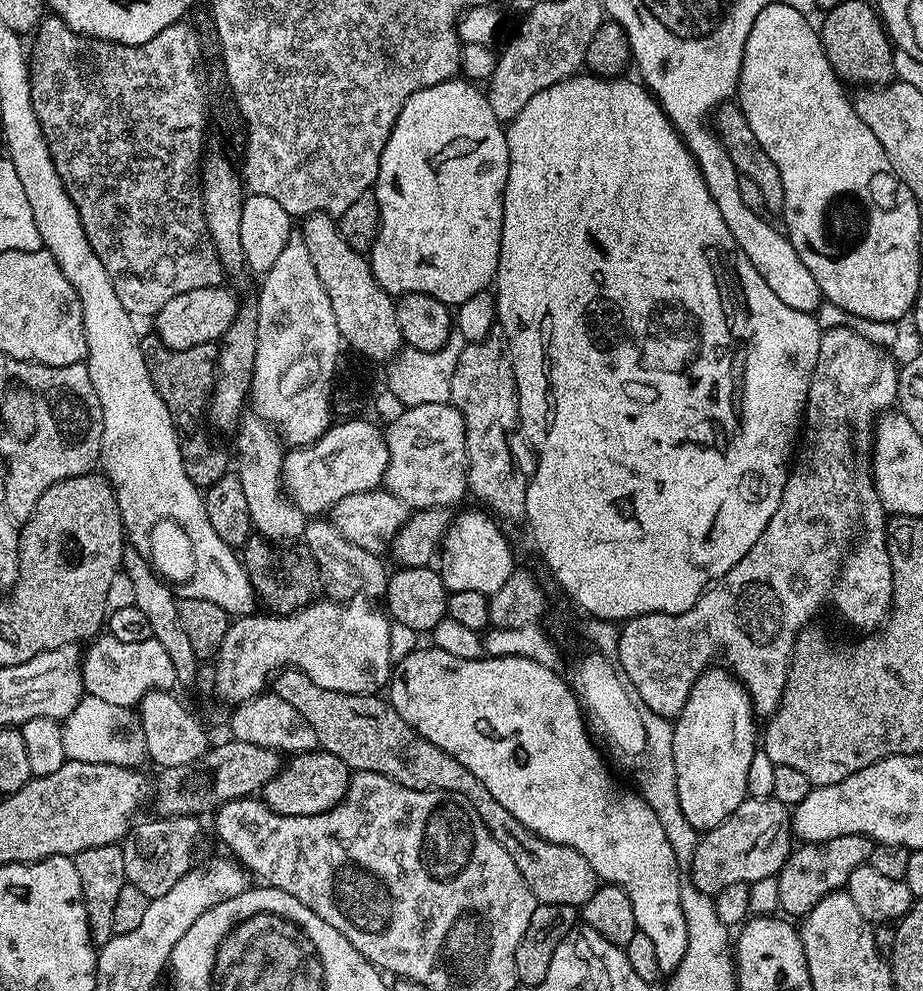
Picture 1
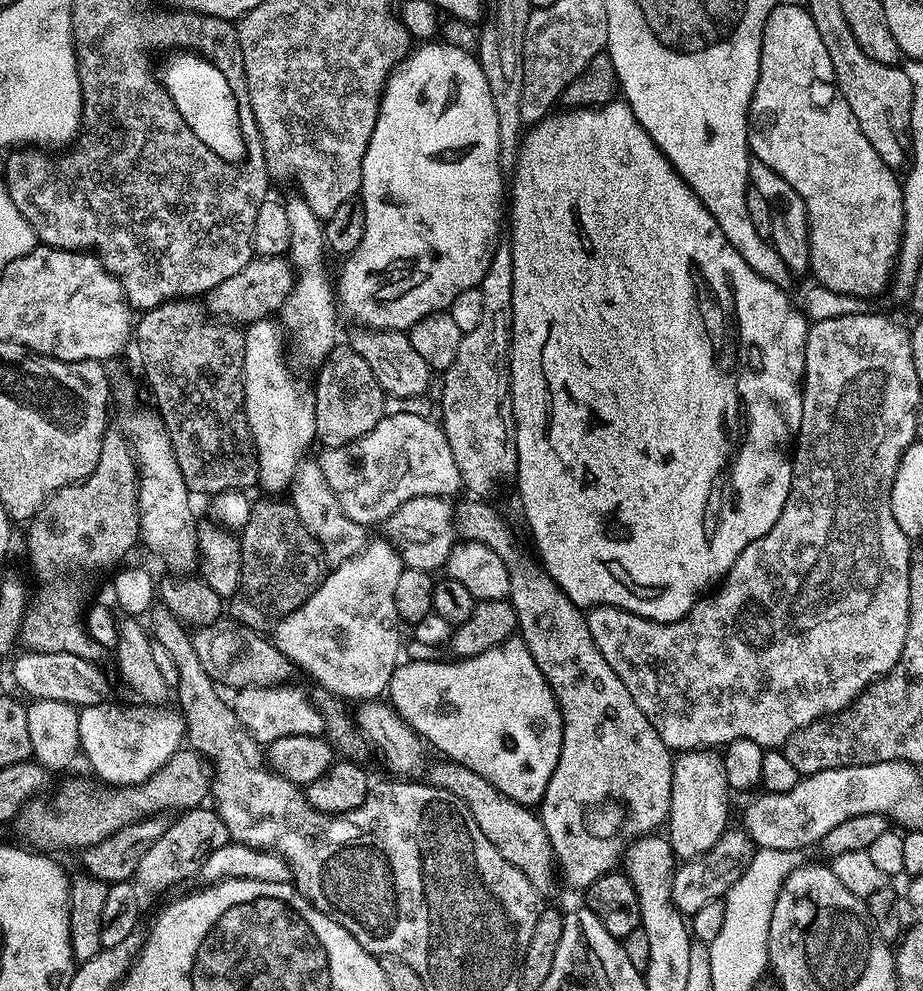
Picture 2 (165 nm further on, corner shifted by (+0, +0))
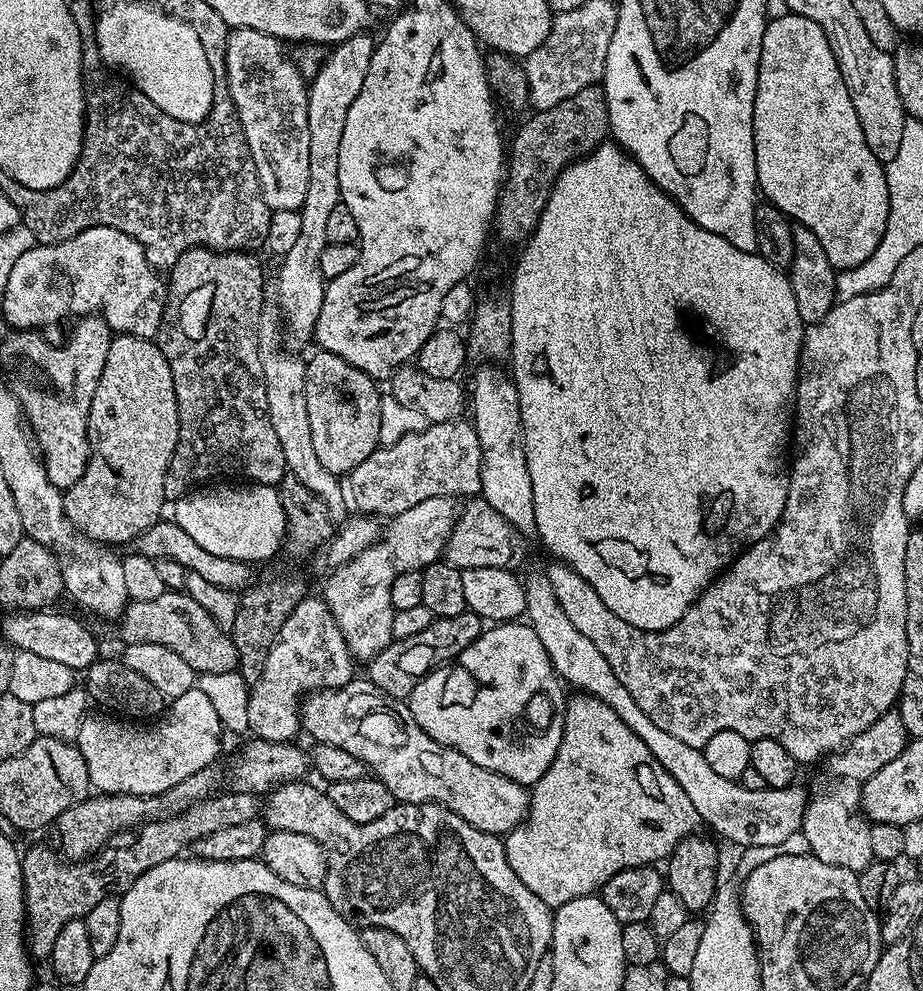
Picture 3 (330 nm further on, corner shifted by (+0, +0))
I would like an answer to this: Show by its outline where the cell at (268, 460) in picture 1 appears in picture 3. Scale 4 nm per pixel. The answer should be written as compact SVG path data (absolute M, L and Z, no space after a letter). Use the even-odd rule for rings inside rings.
M368 34L351 36L346 42L335 45L332 52L323 57L316 75L308 84L308 125L310 126L310 183L306 185L306 202L299 208L300 229L294 246L290 246L282 256L284 265L280 268L280 285L276 292L280 295L280 312L284 315L282 328L296 344L304 344L313 339L320 311L324 301L326 281L320 269L322 250L326 250L326 225L334 206L342 202L340 179L338 178L338 158L342 146L342 130L346 130L346 114L366 82L366 70L370 70L370 58L374 40Z

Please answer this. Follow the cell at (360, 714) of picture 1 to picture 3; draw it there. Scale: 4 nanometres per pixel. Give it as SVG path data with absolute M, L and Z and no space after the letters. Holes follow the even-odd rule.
M165 590L158 594L158 598L150 598L147 602L129 600L120 616L118 627L125 645L157 643L159 646L166 646L180 654L196 674L237 671L238 650L231 635L219 628L214 618L210 618L210 614L206 614L206 610L202 610L202 606L198 606L198 602L194 602L194 598L190 598L183 590Z

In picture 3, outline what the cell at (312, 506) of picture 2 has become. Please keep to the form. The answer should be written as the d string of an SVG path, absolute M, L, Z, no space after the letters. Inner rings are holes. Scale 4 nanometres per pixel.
M271 318L261 320L260 357L266 378L266 406L270 414L270 422L274 426L274 434L278 434L282 454L286 454L288 472L294 478L298 478L309 490L314 490L314 494L322 498L330 518L334 522L340 522L350 512L346 488L341 477L326 470L326 466L322 466L322 461L318 459L318 453L314 450L314 442L310 435L310 414L306 414L306 364L303 359L299 360L288 352L276 352L276 347L280 344L280 336L282 340L282 332L277 321L275 324Z

